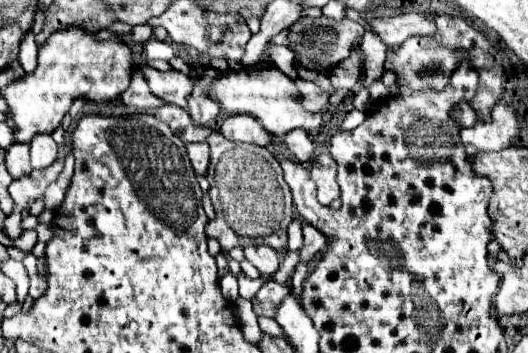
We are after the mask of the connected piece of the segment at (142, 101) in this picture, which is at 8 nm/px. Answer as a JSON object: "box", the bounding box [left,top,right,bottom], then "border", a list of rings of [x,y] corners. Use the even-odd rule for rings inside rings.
{"box":[120,72,162,110],"border":[[[132,72],[130,86],[120,96],[120,102],[124,106],[132,106],[132,108],[138,108],[138,110],[154,110],[154,108],[158,108],[162,104],[162,100],[148,90],[148,84],[142,78],[140,72]]]}

